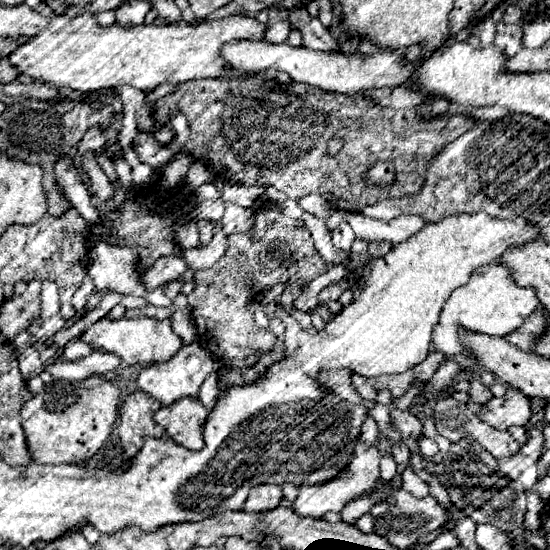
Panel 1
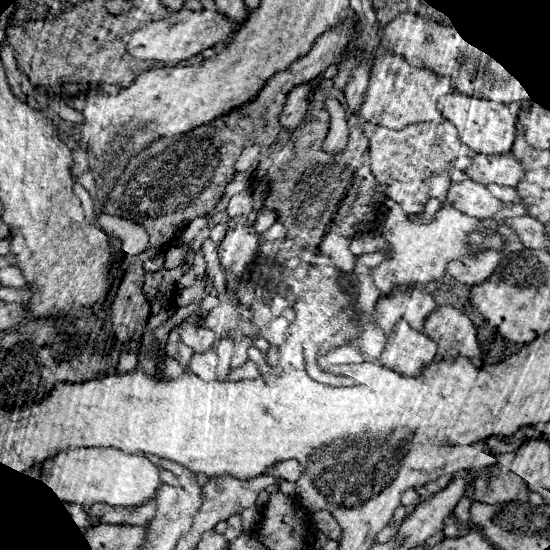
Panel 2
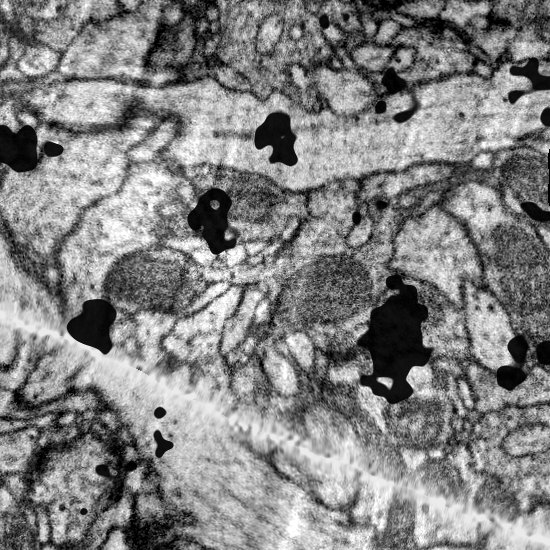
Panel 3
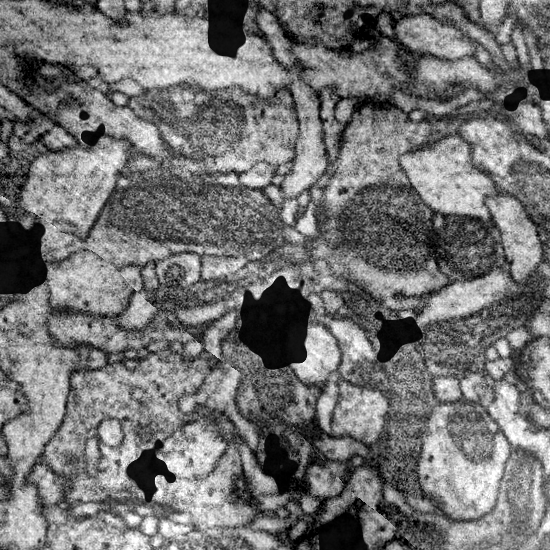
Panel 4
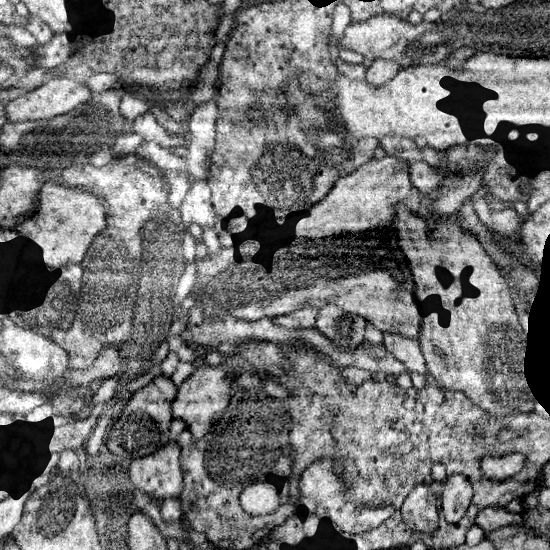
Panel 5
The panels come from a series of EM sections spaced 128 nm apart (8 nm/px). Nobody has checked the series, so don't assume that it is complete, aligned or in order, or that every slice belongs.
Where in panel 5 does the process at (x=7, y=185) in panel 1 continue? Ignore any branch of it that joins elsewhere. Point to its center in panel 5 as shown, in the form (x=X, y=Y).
(x=66, y=216)

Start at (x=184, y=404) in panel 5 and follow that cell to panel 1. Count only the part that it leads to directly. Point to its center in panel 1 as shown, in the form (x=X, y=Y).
(x=183, y=422)

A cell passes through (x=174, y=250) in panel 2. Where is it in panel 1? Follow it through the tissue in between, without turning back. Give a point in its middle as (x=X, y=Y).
(x=317, y=205)

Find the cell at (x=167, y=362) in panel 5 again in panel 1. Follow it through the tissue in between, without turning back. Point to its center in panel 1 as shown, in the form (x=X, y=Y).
(x=170, y=270)

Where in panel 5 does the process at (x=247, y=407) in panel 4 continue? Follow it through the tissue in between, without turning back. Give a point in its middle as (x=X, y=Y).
(x=248, y=446)

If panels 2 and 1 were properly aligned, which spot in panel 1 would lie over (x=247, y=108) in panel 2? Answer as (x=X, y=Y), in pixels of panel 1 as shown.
(x=171, y=100)

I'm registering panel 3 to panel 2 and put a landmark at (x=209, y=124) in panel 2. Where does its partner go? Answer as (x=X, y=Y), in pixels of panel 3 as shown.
(x=286, y=178)

